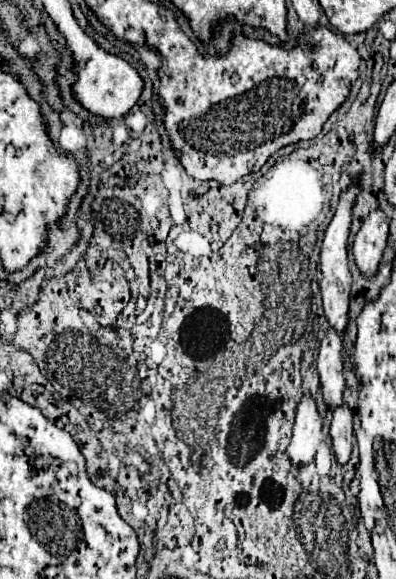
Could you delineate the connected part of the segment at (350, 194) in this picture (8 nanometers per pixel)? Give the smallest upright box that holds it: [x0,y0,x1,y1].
[321,180,359,336]

